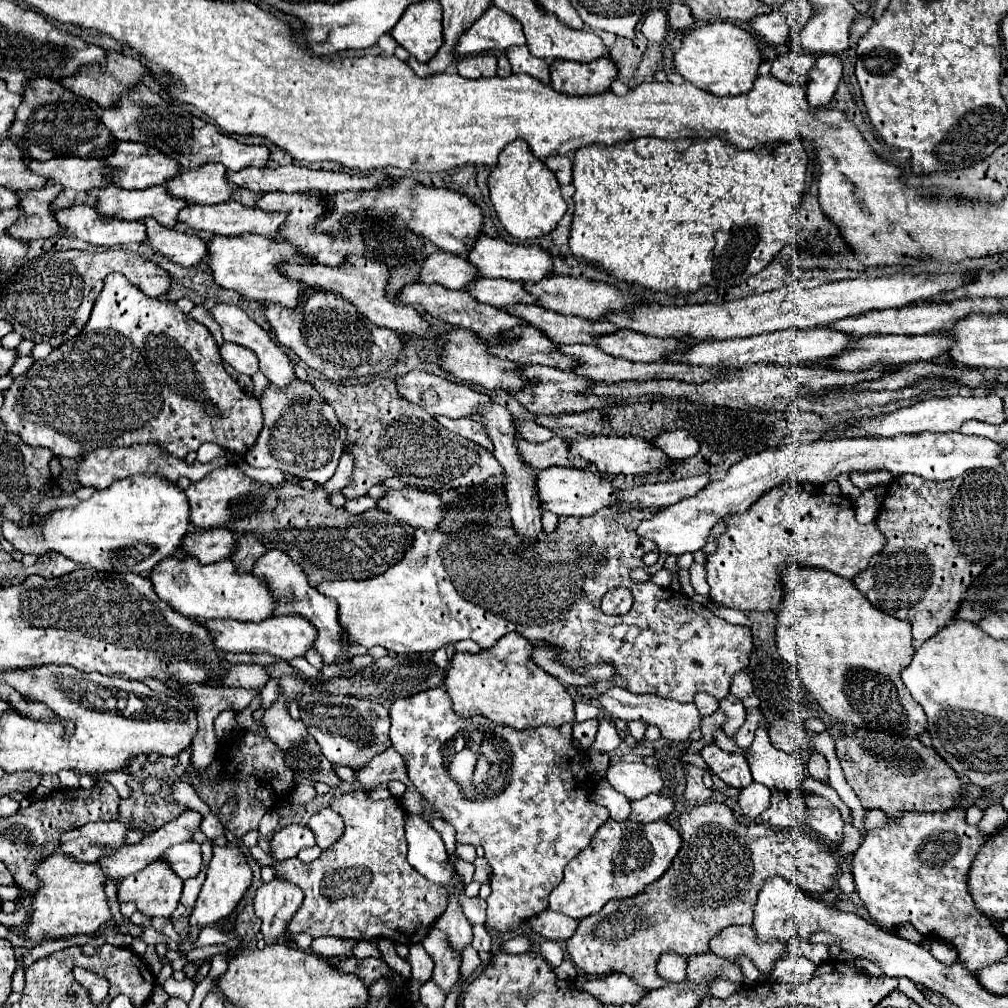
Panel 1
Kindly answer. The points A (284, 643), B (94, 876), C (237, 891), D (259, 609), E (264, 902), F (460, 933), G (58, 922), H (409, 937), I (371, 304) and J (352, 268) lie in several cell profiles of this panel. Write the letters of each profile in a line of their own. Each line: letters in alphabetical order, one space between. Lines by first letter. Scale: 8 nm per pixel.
A
B G
C
D
E
F
H
I J

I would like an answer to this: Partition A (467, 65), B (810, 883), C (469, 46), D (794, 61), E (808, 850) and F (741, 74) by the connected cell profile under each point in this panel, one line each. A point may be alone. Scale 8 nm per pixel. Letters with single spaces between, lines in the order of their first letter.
A
B E
C
D
F

